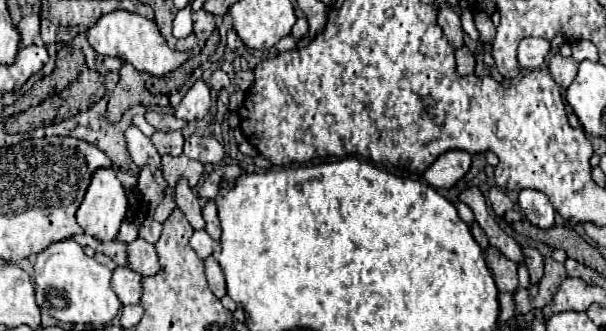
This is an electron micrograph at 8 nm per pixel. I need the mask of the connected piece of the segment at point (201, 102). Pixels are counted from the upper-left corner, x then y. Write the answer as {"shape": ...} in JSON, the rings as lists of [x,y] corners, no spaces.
{"shape":[[[197,80],[191,90],[185,94],[181,104],[175,108],[175,116],[183,118],[187,122],[191,120],[201,120],[207,116],[211,108],[211,96],[209,96],[209,86],[203,80]]]}

